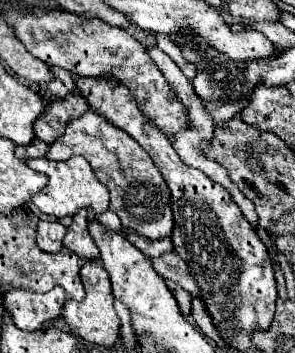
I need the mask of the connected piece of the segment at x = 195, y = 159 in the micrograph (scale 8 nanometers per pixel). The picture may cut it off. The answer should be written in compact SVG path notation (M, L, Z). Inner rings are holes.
M147 48L149 52L151 52L151 58L153 58L153 62L157 62L157 66L159 66L159 70L165 74L165 78L169 78L169 82L173 82L173 90L177 90L177 96L181 98L181 102L187 106L187 110L189 110L189 122L193 122L193 130L183 130L181 134L177 134L177 138L173 140L173 146L175 146L175 150L177 150L177 154L181 156L181 160L187 164L187 166L191 166L191 168L197 168L197 170L201 170L203 174L207 174L213 182L219 182L219 184L223 184L227 190L229 190L229 194L233 196L233 200L235 200L235 204L241 208L241 212L243 212L243 216L245 216L245 220L253 226L253 230L257 230L259 226L257 226L257 212L255 212L255 206L253 206L253 202L237 188L237 184L229 178L229 174L227 174L227 170L219 164L219 162L215 162L215 160L211 160L211 158L207 158L203 152L211 146L211 138L213 138L213 122L209 122L209 114L205 114L205 106L203 106L203 102L197 98L197 94L193 92L193 86L189 84L189 80L183 76L183 72L179 70L179 66L165 54L165 52L161 52L159 48Z

